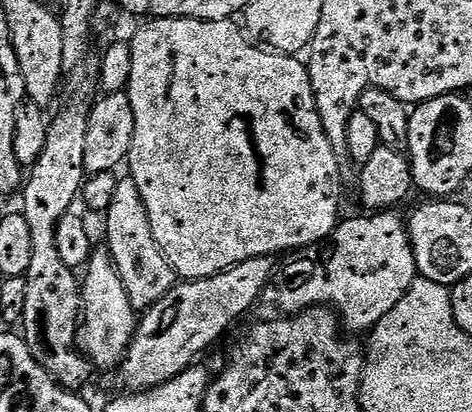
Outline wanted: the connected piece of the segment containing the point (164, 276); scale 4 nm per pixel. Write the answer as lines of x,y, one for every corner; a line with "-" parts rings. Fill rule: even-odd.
132,177
118,178
115,198
104,214
107,223
105,243
119,269
119,277
123,277
123,289
127,289
131,305
138,312
144,313
160,299
167,297
167,293
179,282
179,277
163,257
155,241
155,233
151,233
147,205
143,205
143,197
139,197
139,185
135,185

